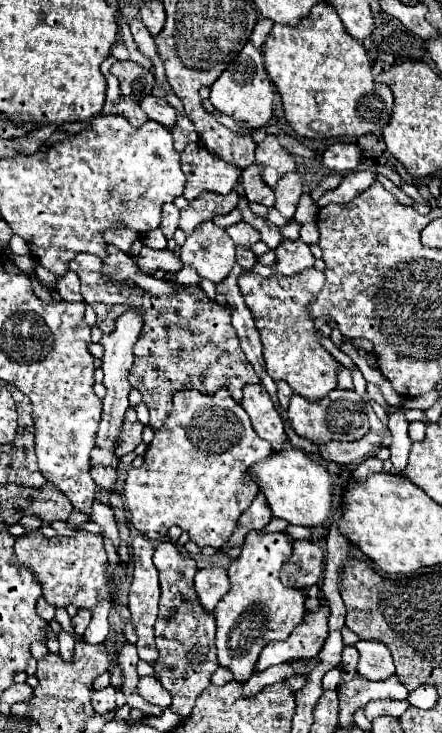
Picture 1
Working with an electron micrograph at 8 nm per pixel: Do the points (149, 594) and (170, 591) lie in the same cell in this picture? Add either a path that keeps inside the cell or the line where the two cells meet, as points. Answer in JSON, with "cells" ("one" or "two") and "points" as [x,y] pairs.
{"cells":"two","points":[[154,665],[159,657],[155,642],[154,625],[158,616],[160,600],[159,571],[153,564],[155,544]]}

